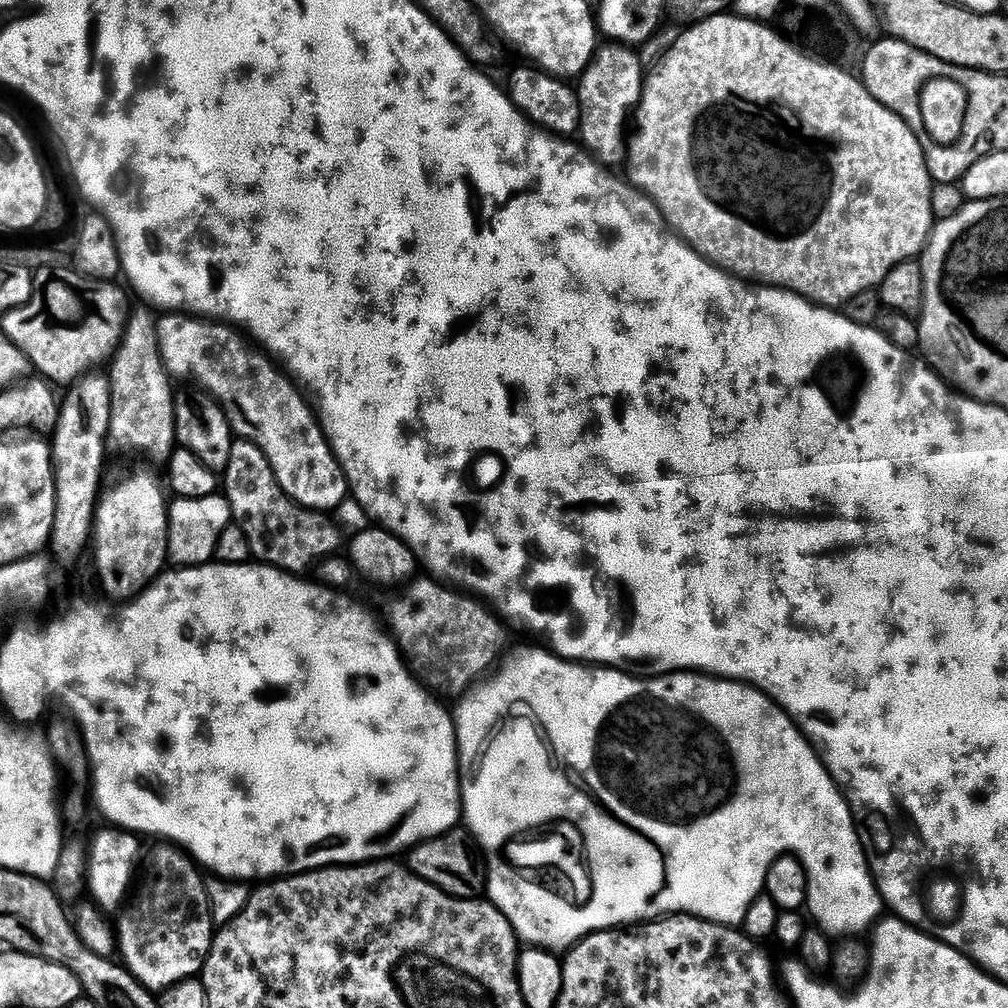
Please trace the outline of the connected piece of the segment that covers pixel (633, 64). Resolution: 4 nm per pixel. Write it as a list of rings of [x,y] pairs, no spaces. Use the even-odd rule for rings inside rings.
[[[608,42],[605,43],[605,45],[605,48],[604,45],[597,47],[596,54],[593,56],[590,66],[578,80],[578,95],[580,98],[580,131],[578,136],[582,141],[583,147],[587,149],[601,165],[623,165],[628,154],[628,140],[626,139],[626,132],[624,136],[624,123],[626,123],[627,120],[629,123],[634,109],[640,103],[640,96],[644,92],[646,68],[640,65],[640,60],[632,53],[635,51],[633,51],[631,47],[615,42]]]

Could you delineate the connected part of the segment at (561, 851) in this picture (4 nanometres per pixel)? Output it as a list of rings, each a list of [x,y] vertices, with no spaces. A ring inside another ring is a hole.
[[[555,814],[549,820],[526,822],[525,828],[510,834],[510,838],[501,839],[502,846],[496,850],[496,856],[499,856],[497,863],[499,867],[511,870],[520,880],[533,885],[539,895],[561,901],[591,900],[591,891],[584,890],[589,887],[589,877],[576,877],[576,871],[586,864],[585,857],[581,855],[585,838],[586,829],[576,828],[571,814]]]

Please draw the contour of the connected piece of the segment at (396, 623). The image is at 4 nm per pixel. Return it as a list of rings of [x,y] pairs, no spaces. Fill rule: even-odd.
[[[435,578],[420,579],[413,579],[393,602],[387,620],[391,635],[409,669],[425,688],[440,698],[463,697],[501,659],[500,651],[504,648],[501,617],[495,611],[487,612],[479,599],[455,587],[445,586]]]

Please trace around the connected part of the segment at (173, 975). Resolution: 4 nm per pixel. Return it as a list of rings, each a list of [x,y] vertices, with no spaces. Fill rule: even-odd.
[[[181,850],[177,856],[168,856],[164,860],[164,892],[160,896],[133,895],[119,913],[118,952],[121,957],[124,955],[122,963],[130,975],[149,990],[167,990],[203,973],[204,963],[212,949],[214,925],[212,912],[208,908],[206,880],[200,875],[201,869],[187,851]]]

